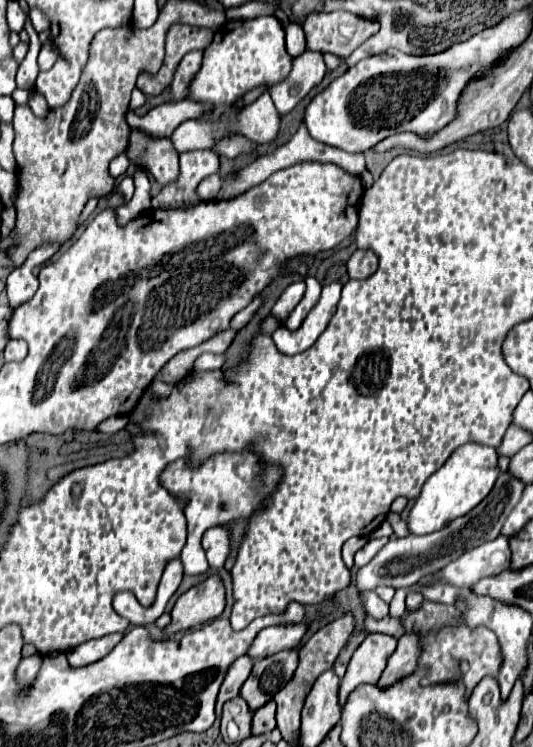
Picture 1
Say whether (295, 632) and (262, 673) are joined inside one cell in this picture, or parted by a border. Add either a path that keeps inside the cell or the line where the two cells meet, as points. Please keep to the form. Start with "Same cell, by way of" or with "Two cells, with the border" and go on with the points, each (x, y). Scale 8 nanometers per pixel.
Two cells, with the border (256, 659), (266, 658), (267, 656), (272, 656), (273, 654), (277, 654), (277, 652), (282, 652), (285, 650), (297, 649)

